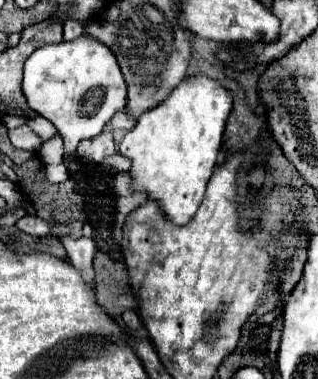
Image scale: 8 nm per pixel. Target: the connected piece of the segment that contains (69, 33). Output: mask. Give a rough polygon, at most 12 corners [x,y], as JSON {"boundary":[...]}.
{"boundary":[[77,21],[63,23],[63,37],[67,41],[83,33]]}

